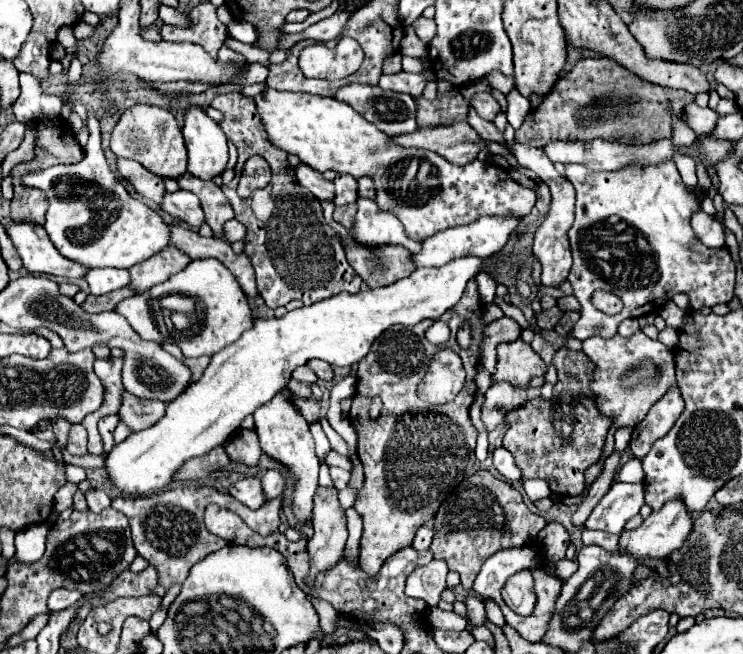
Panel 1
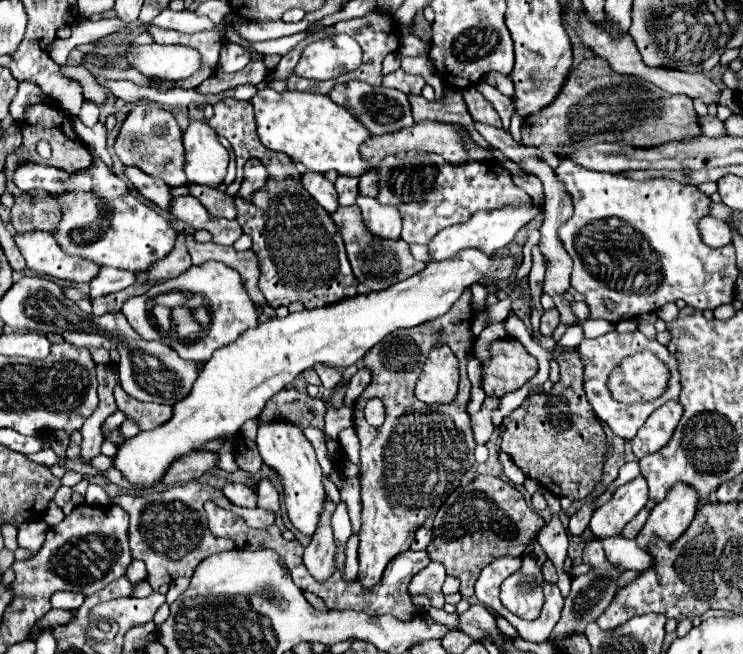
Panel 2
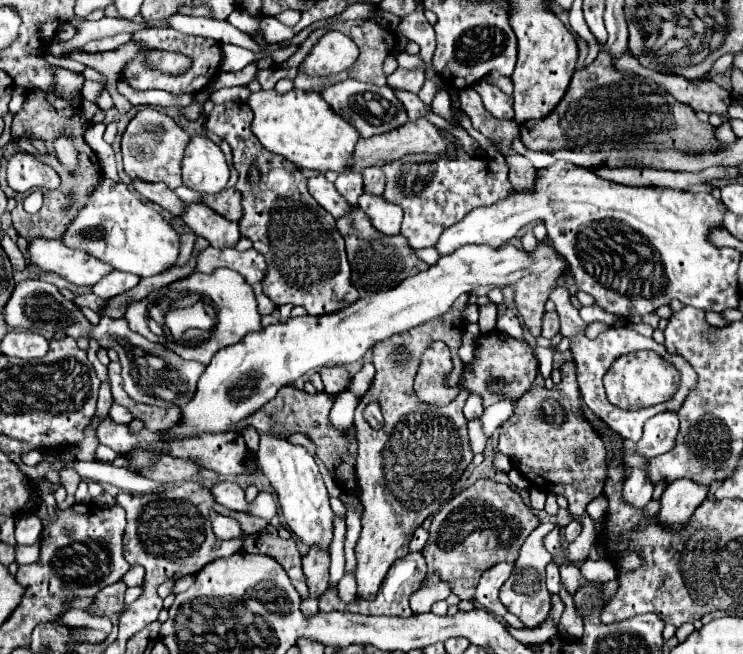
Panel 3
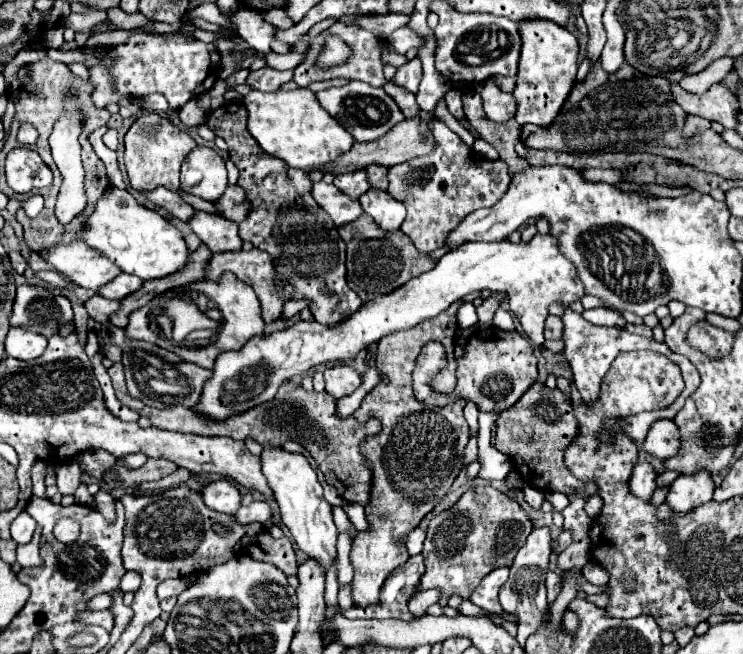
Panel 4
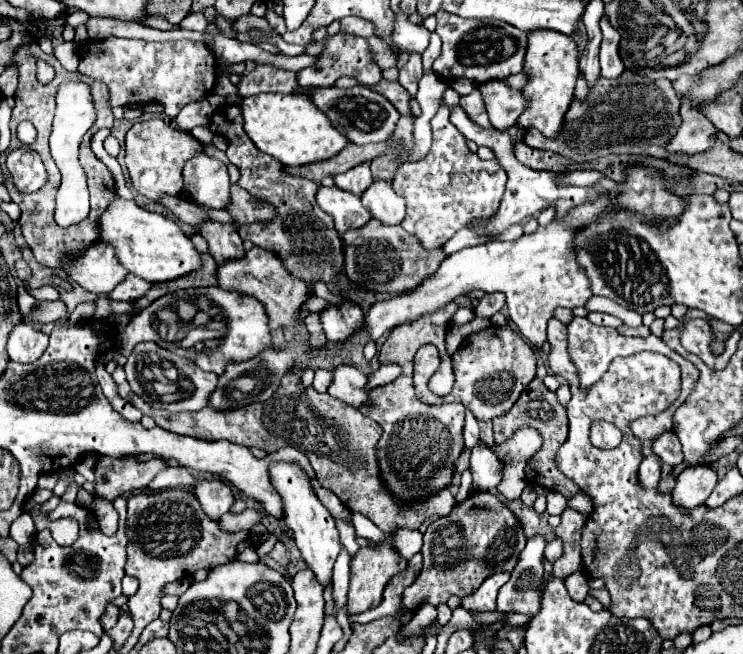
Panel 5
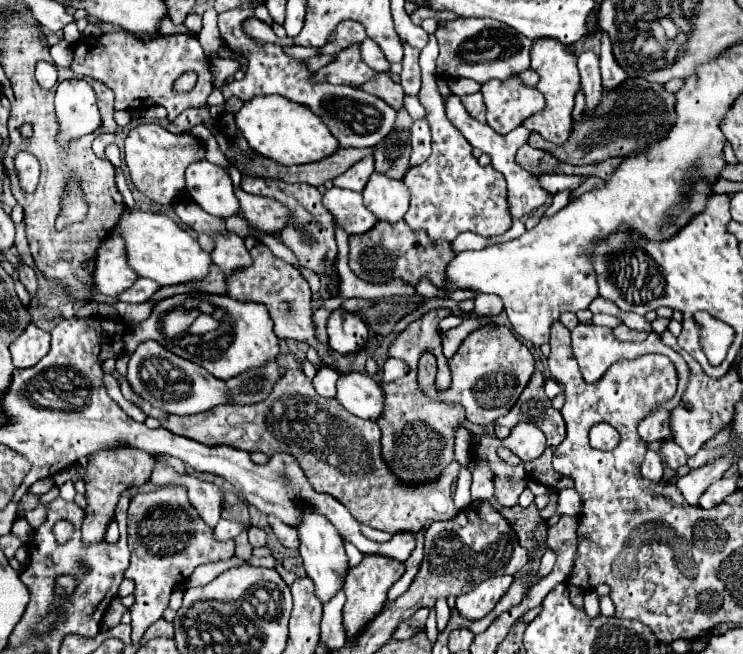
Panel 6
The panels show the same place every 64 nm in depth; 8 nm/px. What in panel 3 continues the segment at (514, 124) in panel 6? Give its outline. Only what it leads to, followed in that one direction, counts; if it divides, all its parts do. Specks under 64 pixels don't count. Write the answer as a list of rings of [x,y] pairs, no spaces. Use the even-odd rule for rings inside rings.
[[[486,80],[476,82],[472,88],[482,96],[484,108],[486,108],[494,118],[500,118],[500,120],[512,120],[512,118],[514,118],[512,96],[504,94],[500,88],[488,84]]]

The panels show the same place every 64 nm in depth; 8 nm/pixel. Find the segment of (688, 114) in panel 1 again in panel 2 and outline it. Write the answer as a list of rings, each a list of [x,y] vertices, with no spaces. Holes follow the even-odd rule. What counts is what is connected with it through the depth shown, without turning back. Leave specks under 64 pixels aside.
[[[706,116],[706,118],[700,118],[700,122],[702,122],[702,132],[704,132],[704,136],[708,136],[708,138],[720,138],[720,136],[726,136],[724,124],[722,124],[718,118]]]

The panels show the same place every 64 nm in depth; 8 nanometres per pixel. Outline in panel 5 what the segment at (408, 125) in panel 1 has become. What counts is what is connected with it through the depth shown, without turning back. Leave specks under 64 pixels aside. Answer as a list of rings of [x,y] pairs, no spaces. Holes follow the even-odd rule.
[[[330,86],[330,88],[314,88],[310,92],[312,102],[316,104],[316,108],[320,108],[328,120],[332,122],[332,126],[346,136],[348,142],[352,144],[372,144],[372,142],[384,142],[392,136],[394,126],[400,118],[398,110],[378,92],[364,88],[364,86],[354,86],[354,88],[338,88],[338,86]]]

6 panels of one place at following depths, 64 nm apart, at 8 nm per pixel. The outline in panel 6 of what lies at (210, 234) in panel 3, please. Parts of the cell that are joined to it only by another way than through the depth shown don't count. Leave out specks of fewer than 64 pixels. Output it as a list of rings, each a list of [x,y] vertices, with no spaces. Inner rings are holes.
[[[234,232],[214,236],[214,244],[216,244],[216,248],[212,252],[212,260],[226,276],[230,276],[232,272],[236,272],[240,268],[252,266],[252,256],[246,250],[244,240],[240,236],[236,236]]]

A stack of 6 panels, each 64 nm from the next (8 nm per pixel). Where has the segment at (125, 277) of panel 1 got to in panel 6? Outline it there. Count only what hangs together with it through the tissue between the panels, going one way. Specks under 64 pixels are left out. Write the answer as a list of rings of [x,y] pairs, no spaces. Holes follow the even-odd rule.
[[[138,278],[132,288],[128,288],[126,292],[122,292],[118,296],[118,300],[122,300],[122,302],[148,302],[156,290],[160,290],[160,284],[156,284],[148,278]]]

